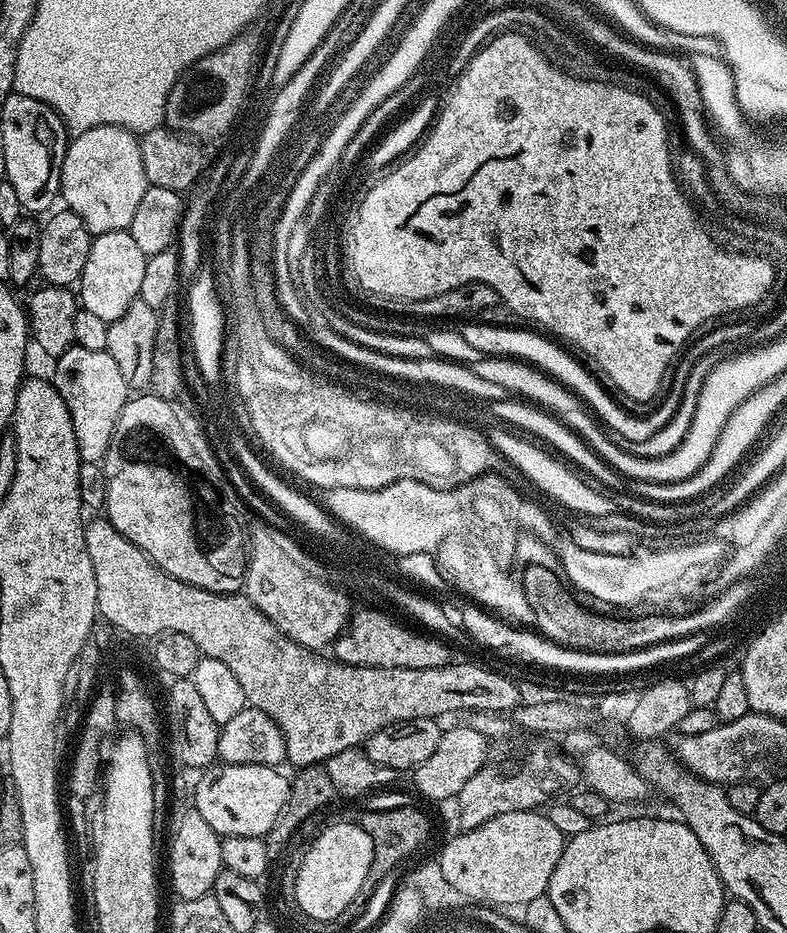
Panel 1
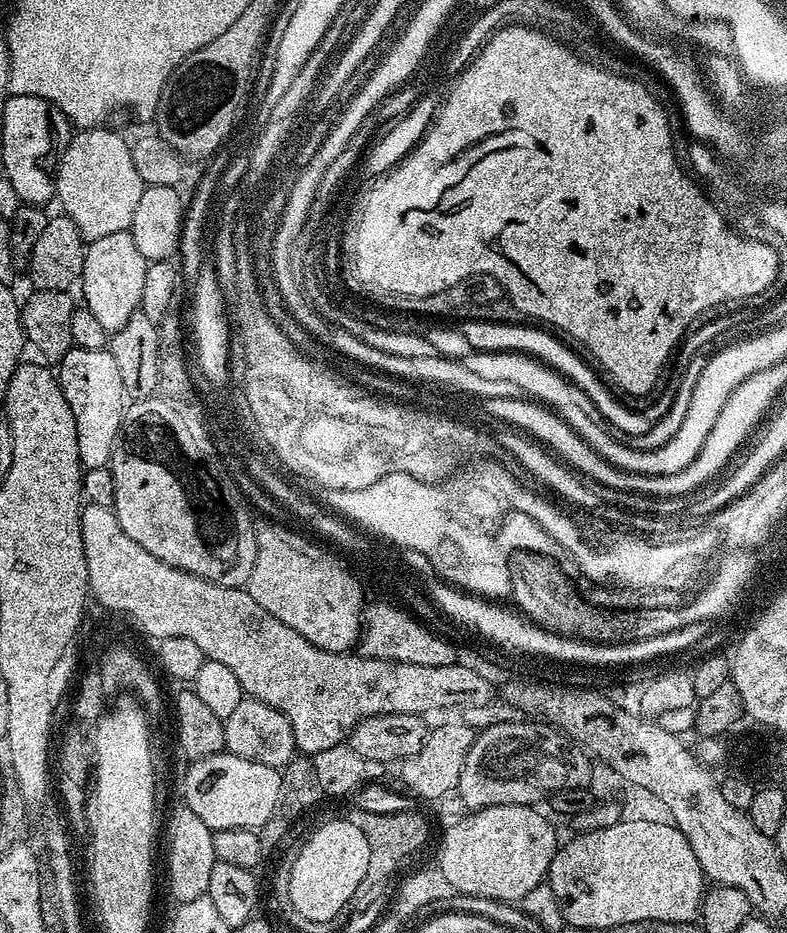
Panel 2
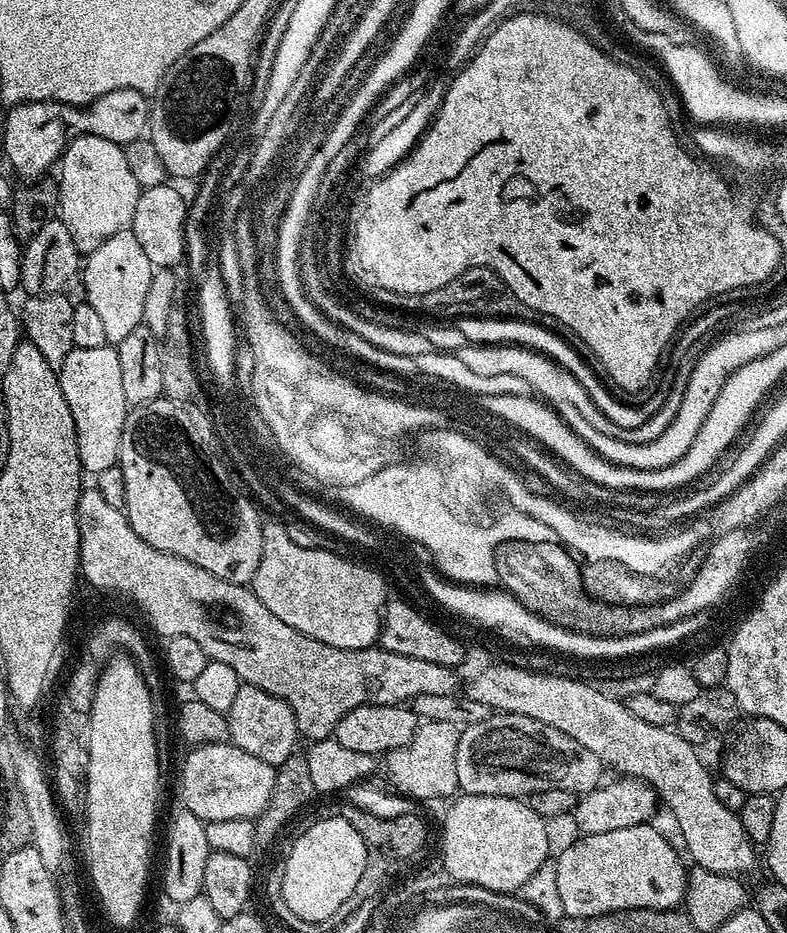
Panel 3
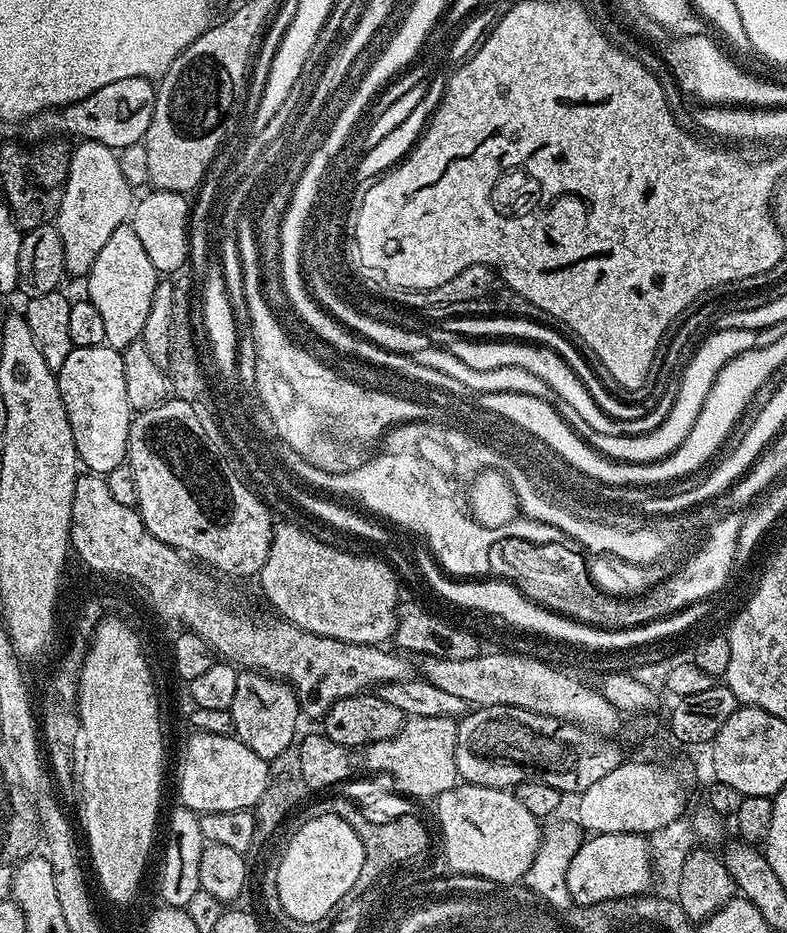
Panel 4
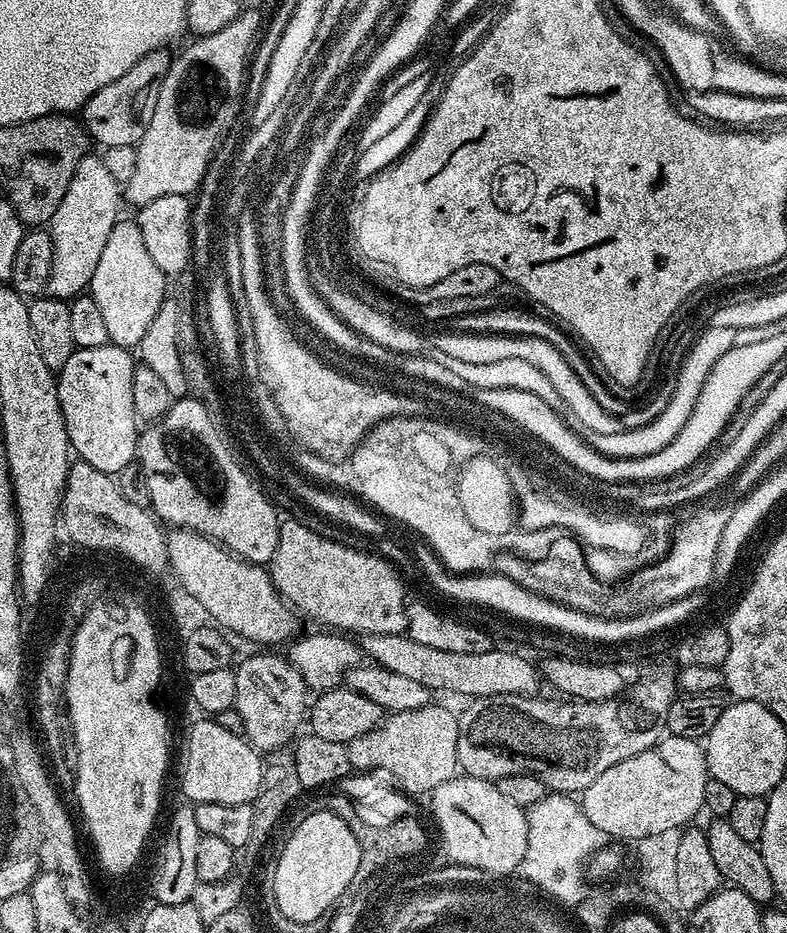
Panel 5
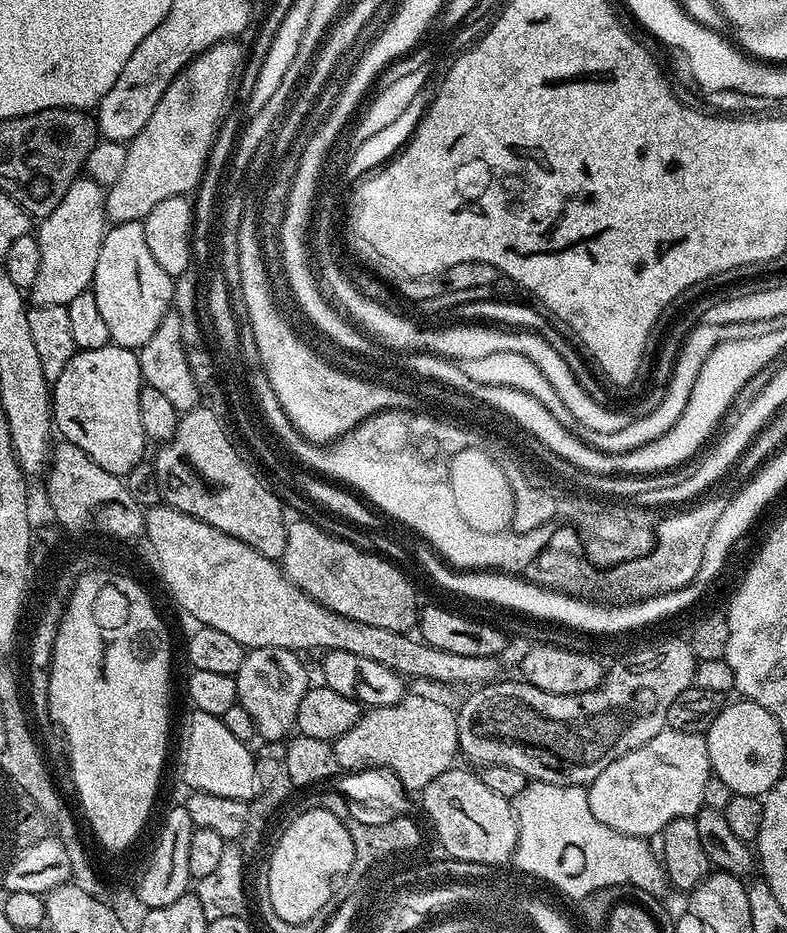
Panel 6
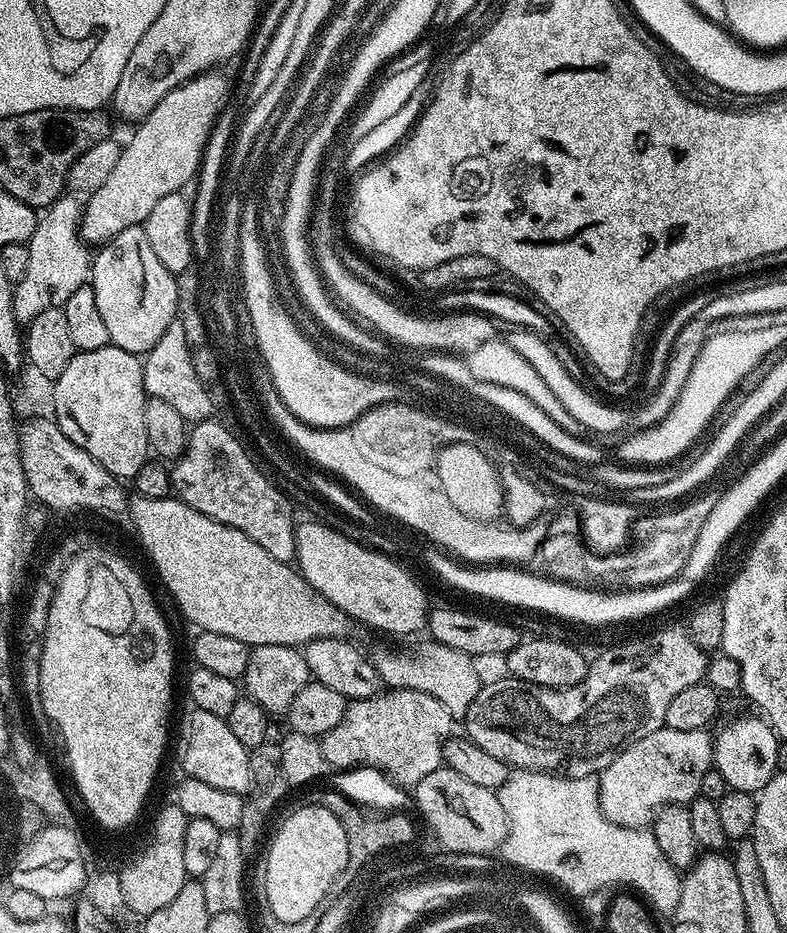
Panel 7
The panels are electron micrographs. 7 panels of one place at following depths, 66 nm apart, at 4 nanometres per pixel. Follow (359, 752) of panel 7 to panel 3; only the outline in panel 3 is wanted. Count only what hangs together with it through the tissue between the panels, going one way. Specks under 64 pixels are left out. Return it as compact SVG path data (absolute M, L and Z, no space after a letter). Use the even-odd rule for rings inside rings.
M450 722L421 723L414 738L406 746L387 753L388 776L392 779L391 787L399 795L421 802L440 800L443 796L452 798L458 792L458 738L461 729Z

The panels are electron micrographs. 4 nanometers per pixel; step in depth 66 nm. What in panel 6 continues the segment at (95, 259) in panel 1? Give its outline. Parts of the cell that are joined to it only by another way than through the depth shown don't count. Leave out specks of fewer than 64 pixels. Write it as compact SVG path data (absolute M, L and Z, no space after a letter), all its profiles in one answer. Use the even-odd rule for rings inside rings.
M141 221L112 224L105 231L90 290L98 298L98 311L110 330L112 343L119 348L138 350L150 342L154 330L158 330L162 318L173 307L173 287L173 276L158 266L150 246L146 246L146 230Z

